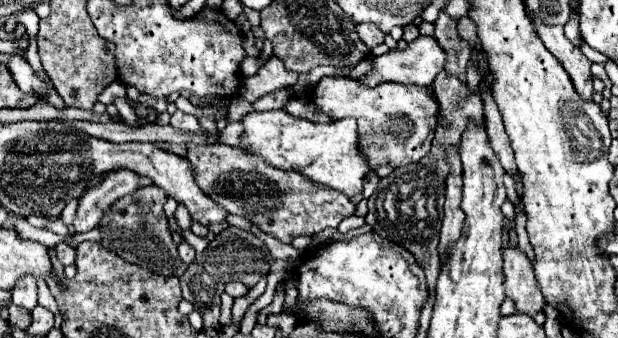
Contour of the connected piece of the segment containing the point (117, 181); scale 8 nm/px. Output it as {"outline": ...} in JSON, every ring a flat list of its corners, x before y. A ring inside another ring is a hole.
{"outline":[[128,168,102,174,102,180,80,196,80,204,78,204,72,226,76,228,76,232,88,232,96,228,98,220,112,206,112,202,116,202,118,198,126,194,132,194,140,186,150,186,150,184,152,180,136,176]]}

